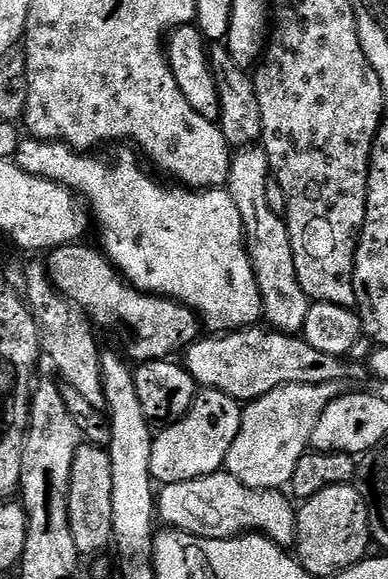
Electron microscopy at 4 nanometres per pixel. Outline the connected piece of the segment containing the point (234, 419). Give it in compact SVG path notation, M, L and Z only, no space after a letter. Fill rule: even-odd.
M201 389L190 412L186 412L182 420L163 427L153 437L150 452L150 472L153 479L160 486L169 486L182 480L221 473L225 469L224 461L230 452L230 444L234 444L234 436L238 436L241 413L241 403L226 396L226 392Z

